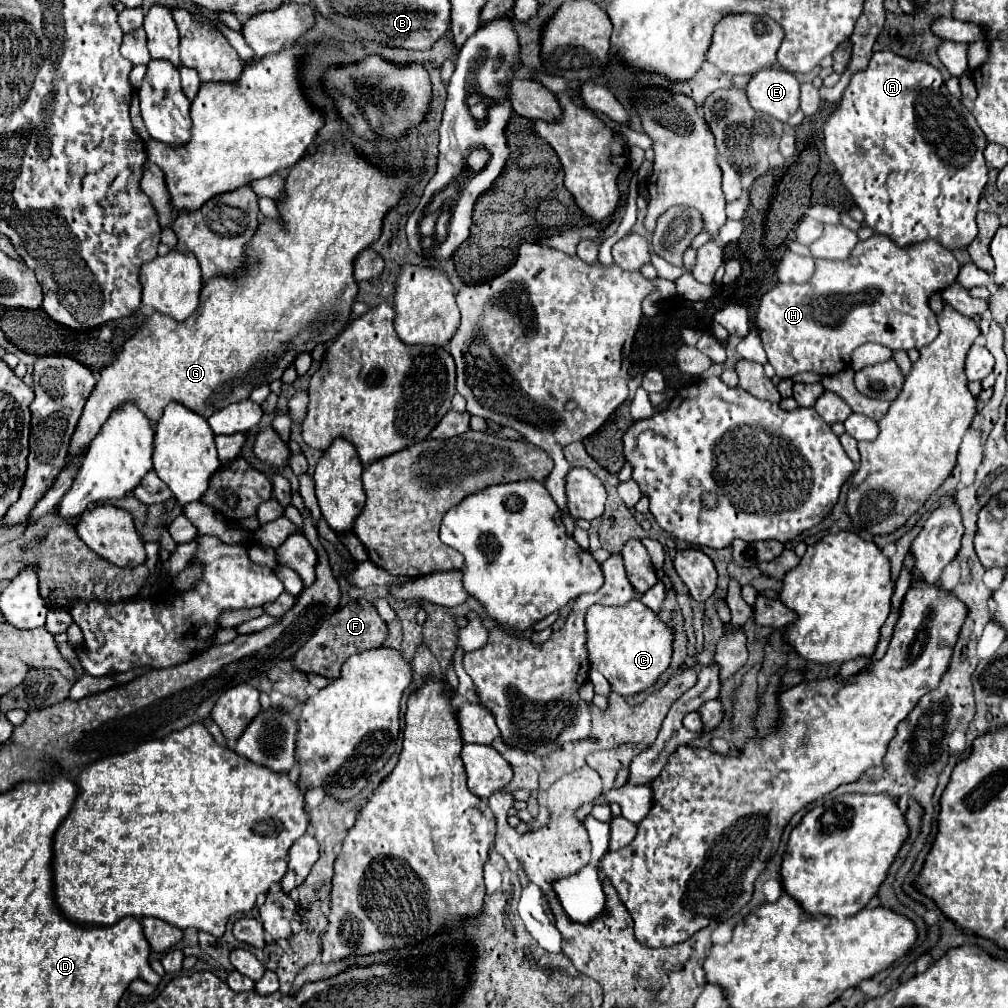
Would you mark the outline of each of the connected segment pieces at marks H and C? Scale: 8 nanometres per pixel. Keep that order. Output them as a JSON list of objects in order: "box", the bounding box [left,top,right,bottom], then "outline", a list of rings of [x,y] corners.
[{"box":[755,234,959,378],"outline":[[[873,234],[869,240],[865,242],[859,242],[851,256],[847,260],[841,260],[841,262],[835,262],[835,260],[817,260],[815,262],[815,274],[809,282],[805,284],[777,284],[775,288],[771,288],[763,298],[761,298],[761,306],[759,306],[759,312],[757,312],[757,318],[755,318],[755,328],[759,330],[759,336],[763,340],[763,346],[765,346],[765,352],[767,352],[767,358],[769,358],[769,364],[775,368],[777,376],[779,378],[791,378],[799,372],[817,372],[817,374],[837,374],[837,372],[843,372],[851,366],[851,352],[865,344],[865,342],[877,342],[877,344],[883,344],[891,350],[911,350],[911,348],[923,348],[927,344],[931,344],[937,334],[939,334],[939,326],[937,326],[937,318],[935,318],[935,312],[931,310],[929,306],[929,298],[935,294],[935,292],[941,292],[945,290],[947,286],[951,286],[955,280],[957,280],[957,274],[959,274],[959,262],[955,260],[955,256],[951,254],[951,250],[943,248],[939,242],[933,242],[933,240],[927,240],[927,242],[921,242],[921,244],[913,244],[913,246],[907,246],[907,248],[899,248],[889,236],[881,236],[881,234]]]},{"box":[585,600,673,696],"outline":[[[631,600],[625,606],[591,606],[585,614],[585,628],[591,668],[599,670],[609,680],[613,692],[621,696],[653,686],[671,662],[673,630],[639,600]]]}]

